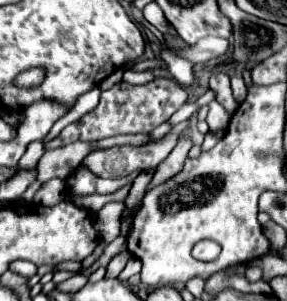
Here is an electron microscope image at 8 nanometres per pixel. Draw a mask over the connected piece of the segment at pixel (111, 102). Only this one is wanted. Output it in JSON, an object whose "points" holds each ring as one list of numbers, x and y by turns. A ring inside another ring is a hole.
{"points":[[155,77,153,81,145,85,131,85,131,83,119,81,111,89,101,93,101,101,93,111,89,111,79,121,67,125,59,133,57,139,45,145,45,149,65,147,75,141,97,141,97,139,113,137,113,135,123,135,123,133,133,133,133,135,145,133,147,135,155,127,165,123,185,101,187,101,185,89,175,79,169,79,169,77]]}

